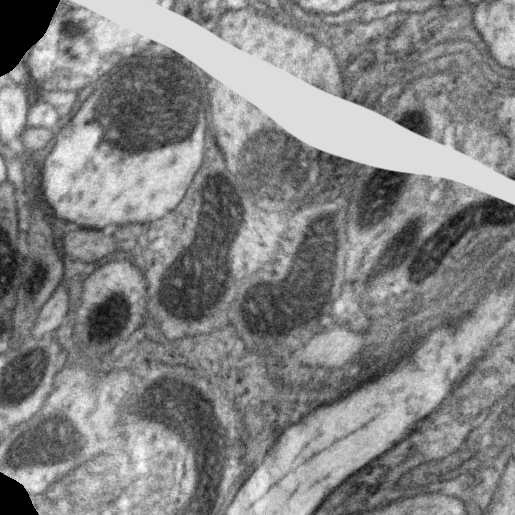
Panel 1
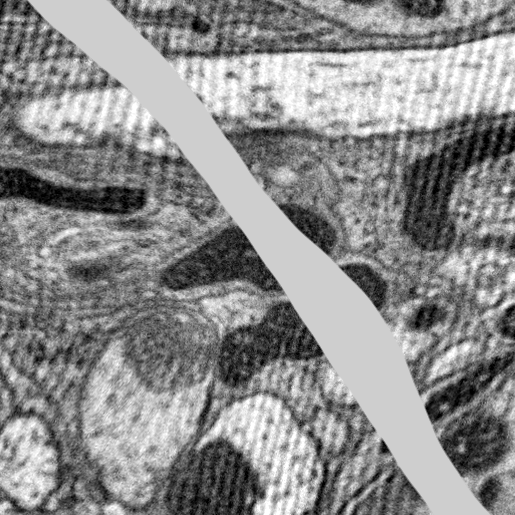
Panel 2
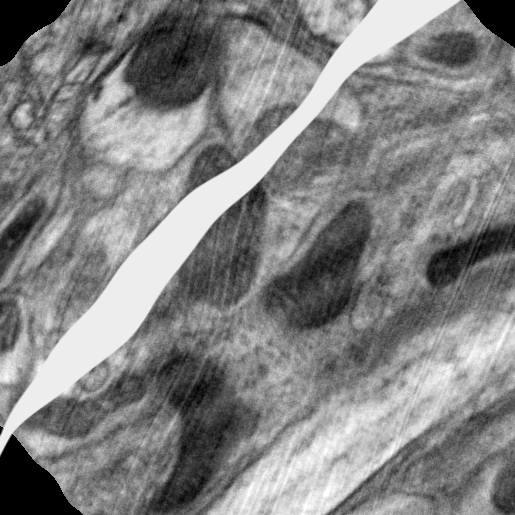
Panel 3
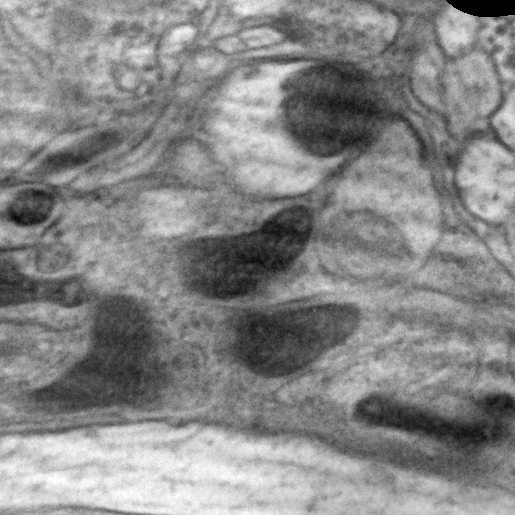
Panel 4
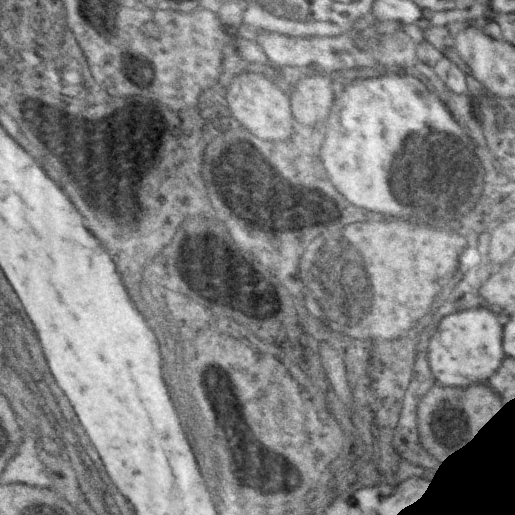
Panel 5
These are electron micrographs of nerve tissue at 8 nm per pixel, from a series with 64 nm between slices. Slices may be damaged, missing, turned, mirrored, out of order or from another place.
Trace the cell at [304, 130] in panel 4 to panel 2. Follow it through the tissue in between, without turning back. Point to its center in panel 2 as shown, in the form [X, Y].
[284, 472]

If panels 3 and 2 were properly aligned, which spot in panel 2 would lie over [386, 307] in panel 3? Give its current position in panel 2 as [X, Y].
[197, 205]

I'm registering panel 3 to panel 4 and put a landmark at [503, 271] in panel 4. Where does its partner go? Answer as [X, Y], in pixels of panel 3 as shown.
[447, 94]

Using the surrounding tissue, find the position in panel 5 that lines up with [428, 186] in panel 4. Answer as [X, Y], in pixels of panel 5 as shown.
[426, 296]

